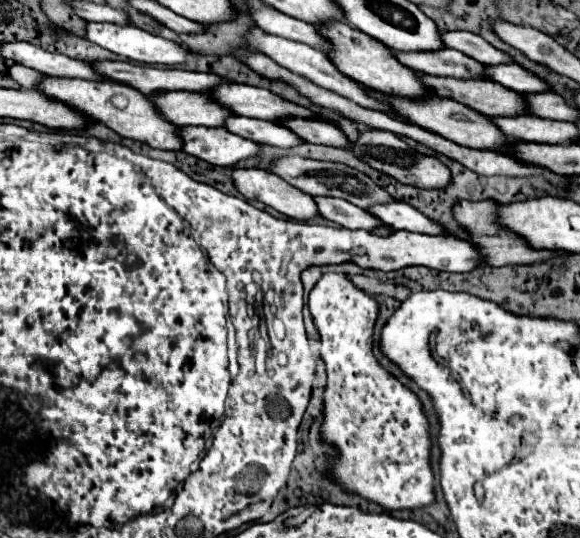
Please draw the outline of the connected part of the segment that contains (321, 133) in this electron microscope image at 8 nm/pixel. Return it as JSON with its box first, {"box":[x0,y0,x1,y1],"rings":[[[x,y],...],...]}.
{"box":[282,117,352,151],"rings":[[[300,117],[294,121],[282,121],[282,125],[286,125],[288,129],[294,129],[294,133],[298,133],[308,143],[352,151],[352,141],[336,125],[322,123],[322,121],[302,121]]]}

